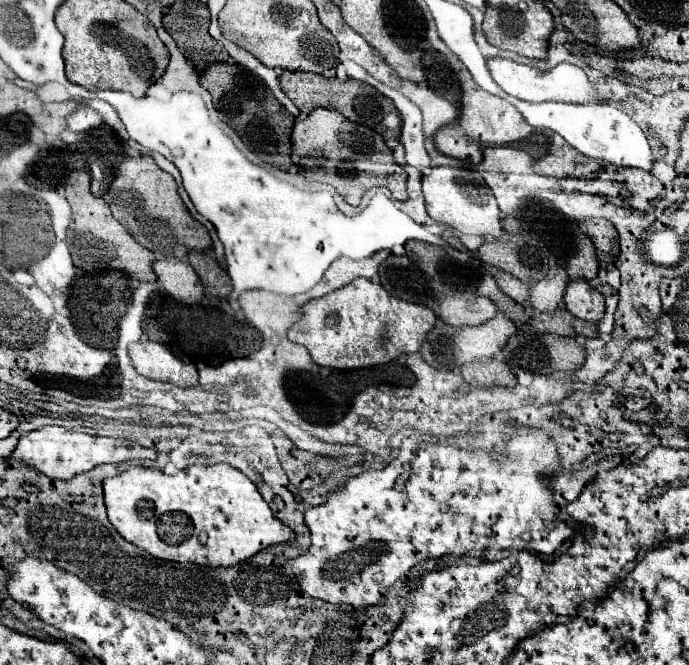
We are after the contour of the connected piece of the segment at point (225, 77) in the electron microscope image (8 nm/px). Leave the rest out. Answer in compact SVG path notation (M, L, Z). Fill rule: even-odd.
M211 64L203 76L201 86L213 96L213 104L221 114L221 120L231 126L243 144L255 154L291 154L291 130L295 118L275 100L261 78L251 74L239 64Z

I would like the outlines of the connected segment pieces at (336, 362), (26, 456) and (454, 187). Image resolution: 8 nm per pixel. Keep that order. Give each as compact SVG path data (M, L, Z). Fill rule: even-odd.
M365 278L307 302L303 312L303 318L289 330L289 340L305 346L315 364L331 370L381 366L397 360L401 354L419 352L425 334L437 322L437 316L425 306L393 298L381 284Z
M43 426L33 432L27 432L19 438L17 448L13 450L11 458L19 460L21 464L59 480L71 480L77 474L89 472L95 466L101 464L117 464L125 460L155 460L157 452L143 448L131 440L117 440L117 438L101 438L101 436L89 436L65 430L61 426Z
M449 166L431 168L423 176L423 196L427 202L427 214L441 224L447 224L463 234L475 234L483 238L499 238L503 234L501 228L501 210L497 200L487 184L479 180L479 176L471 170L459 170Z

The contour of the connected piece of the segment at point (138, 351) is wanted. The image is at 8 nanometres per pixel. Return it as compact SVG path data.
M135 342L129 346L129 356L135 364L135 370L159 382L171 382L179 388L189 388L199 384L199 374L193 364L181 362L159 342Z

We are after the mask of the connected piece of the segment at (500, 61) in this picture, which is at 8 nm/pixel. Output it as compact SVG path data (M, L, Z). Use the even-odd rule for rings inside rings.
M487 58L487 68L491 78L511 96L527 100L527 102L573 102L573 104L589 104L589 102L601 102L599 94L595 92L595 88L591 86L591 82L587 80L587 74L575 66L575 64L557 64L553 70L539 70L539 68L531 68L525 64L517 64L509 58Z

